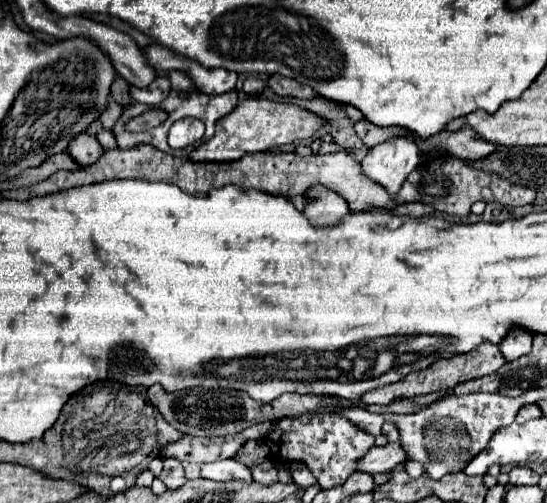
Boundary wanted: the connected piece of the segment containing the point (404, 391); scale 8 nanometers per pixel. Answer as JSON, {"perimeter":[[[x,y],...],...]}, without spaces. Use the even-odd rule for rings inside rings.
{"perimeter":[[[485,341],[477,349],[473,349],[473,353],[465,353],[465,355],[435,361],[433,365],[429,365],[429,369],[423,369],[421,373],[411,373],[409,377],[405,377],[405,379],[401,379],[393,385],[373,389],[373,391],[363,395],[361,403],[365,403],[365,405],[369,405],[369,403],[387,405],[397,397],[415,397],[415,395],[425,395],[425,393],[433,393],[433,391],[447,391],[447,389],[453,389],[457,383],[463,383],[463,381],[469,381],[469,379],[475,379],[475,377],[483,377],[483,375],[491,375],[497,369],[501,369],[503,365],[505,365],[505,357],[501,355],[499,347],[489,345],[489,341]]]}

